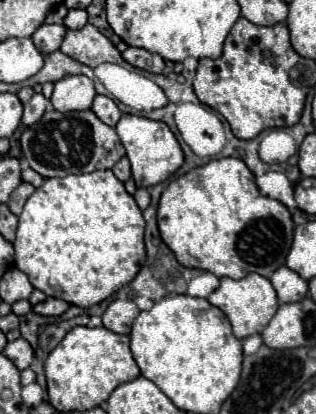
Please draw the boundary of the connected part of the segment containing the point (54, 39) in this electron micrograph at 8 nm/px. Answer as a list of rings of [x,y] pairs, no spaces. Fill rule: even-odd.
[[[41,25],[35,33],[33,33],[33,43],[35,47],[47,55],[47,53],[53,53],[59,49],[59,45],[63,43],[63,37],[65,37],[67,29],[63,25]]]

